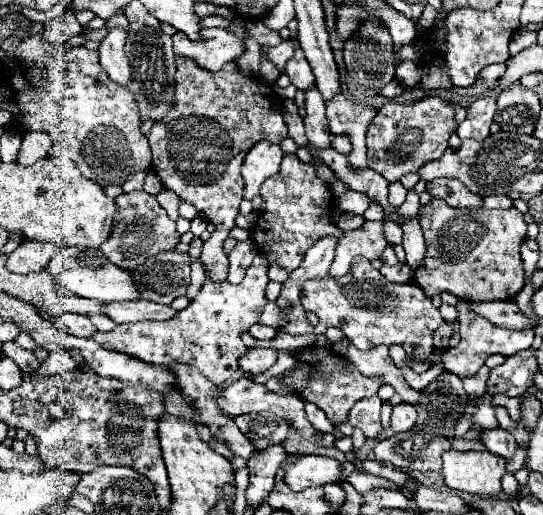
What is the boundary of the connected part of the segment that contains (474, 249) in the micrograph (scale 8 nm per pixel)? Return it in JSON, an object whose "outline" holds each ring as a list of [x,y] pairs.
{"outline":[[[431,199],[417,213],[425,237],[425,259],[413,273],[413,285],[421,285],[427,297],[443,291],[469,301],[507,301],[525,285],[519,247],[527,233],[523,215],[511,209],[451,207],[441,199]]]}

